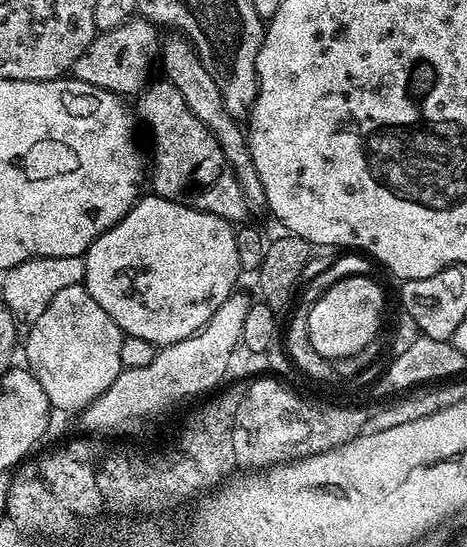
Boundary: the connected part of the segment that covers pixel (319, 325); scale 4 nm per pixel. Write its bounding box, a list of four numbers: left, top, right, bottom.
[309,275,382,362]

